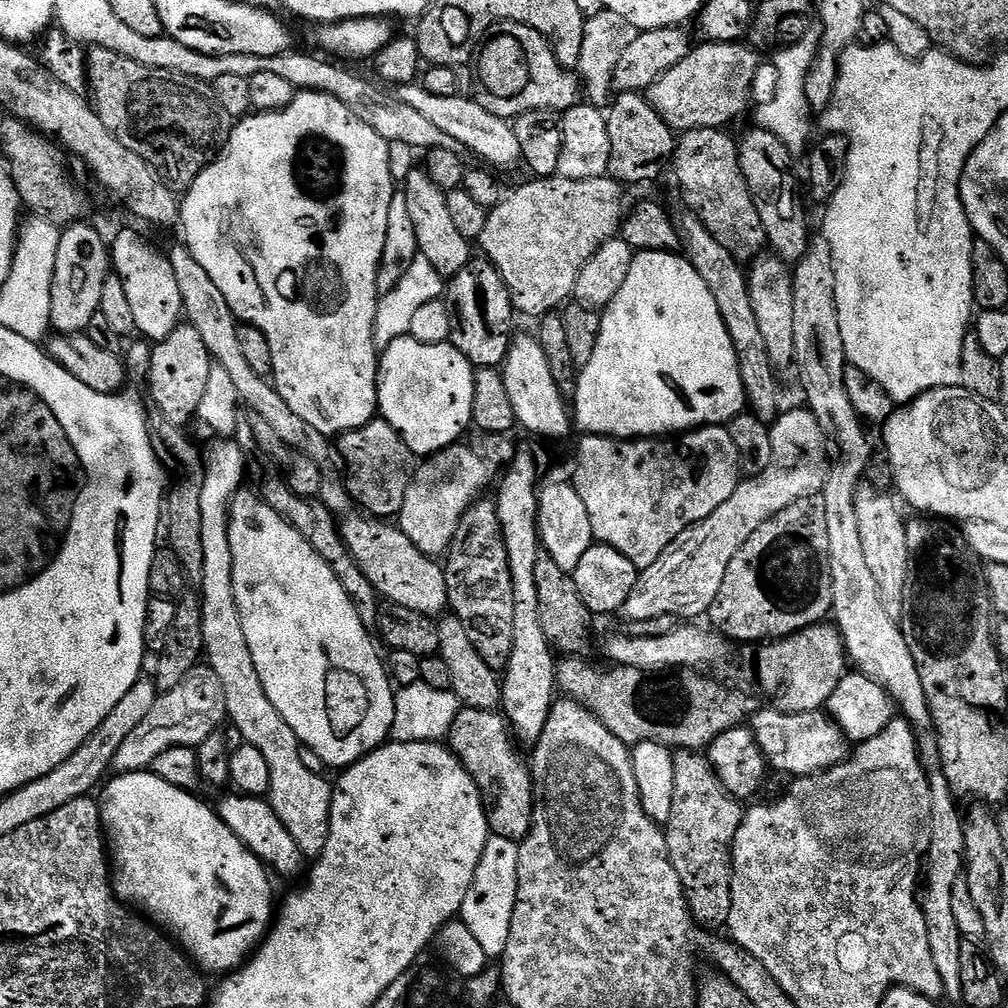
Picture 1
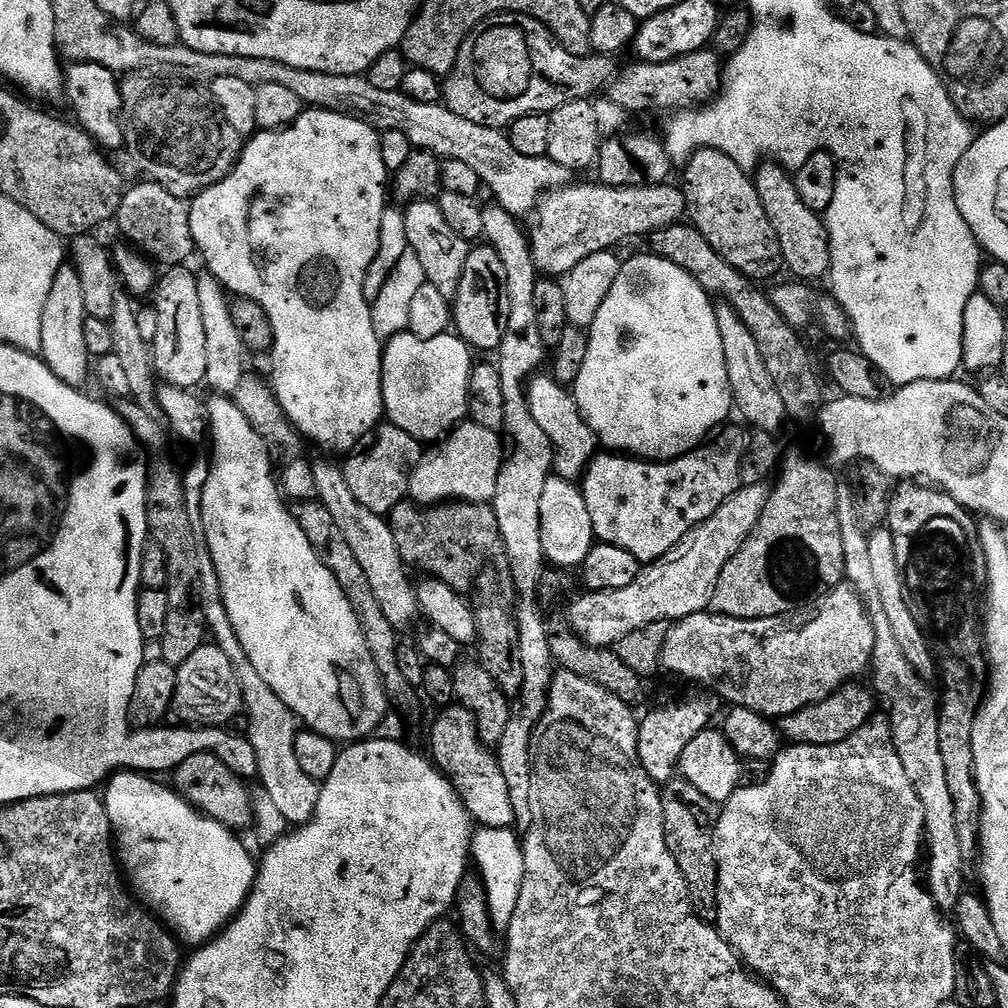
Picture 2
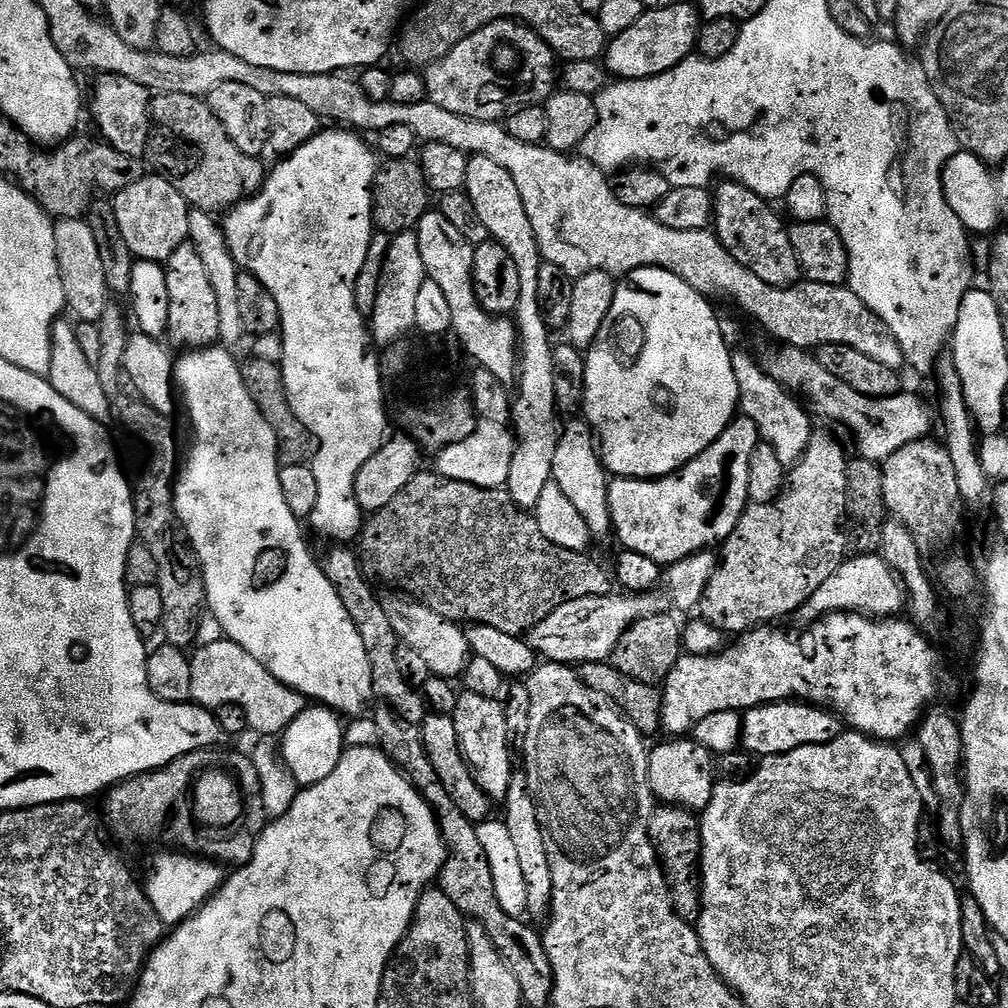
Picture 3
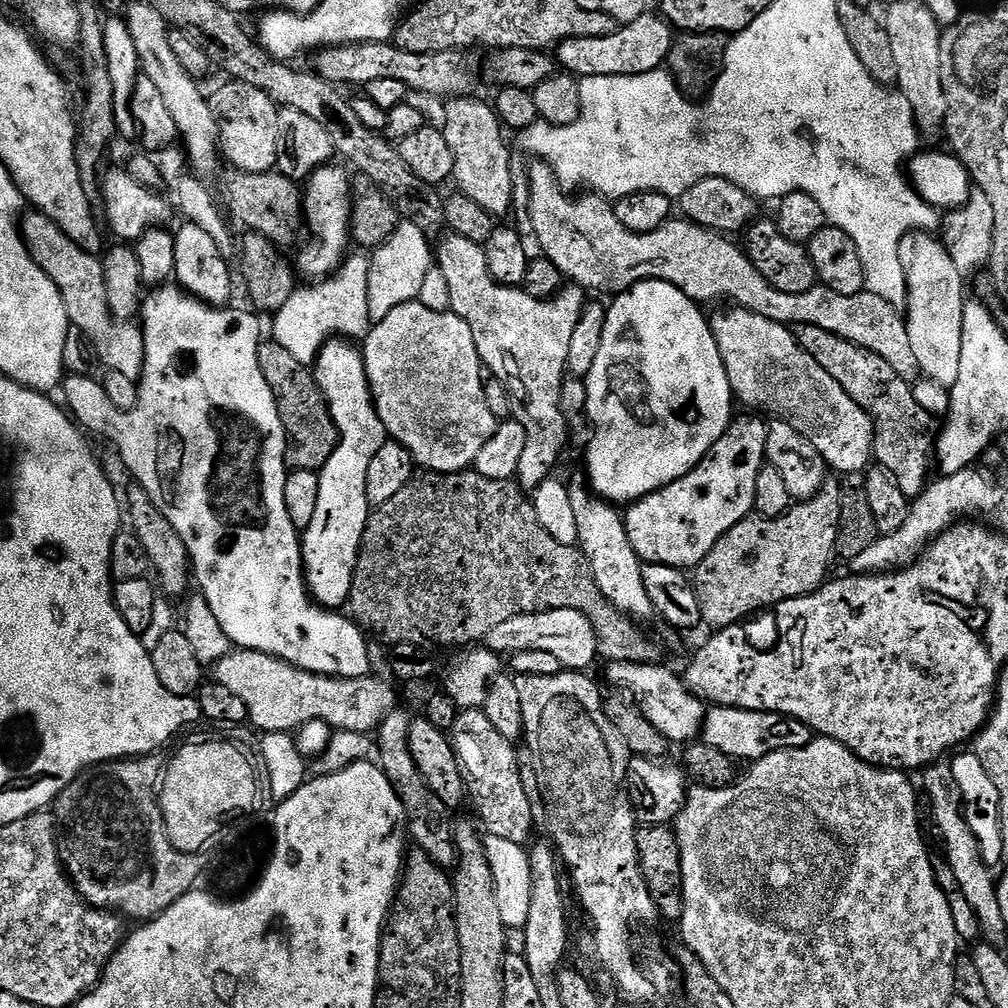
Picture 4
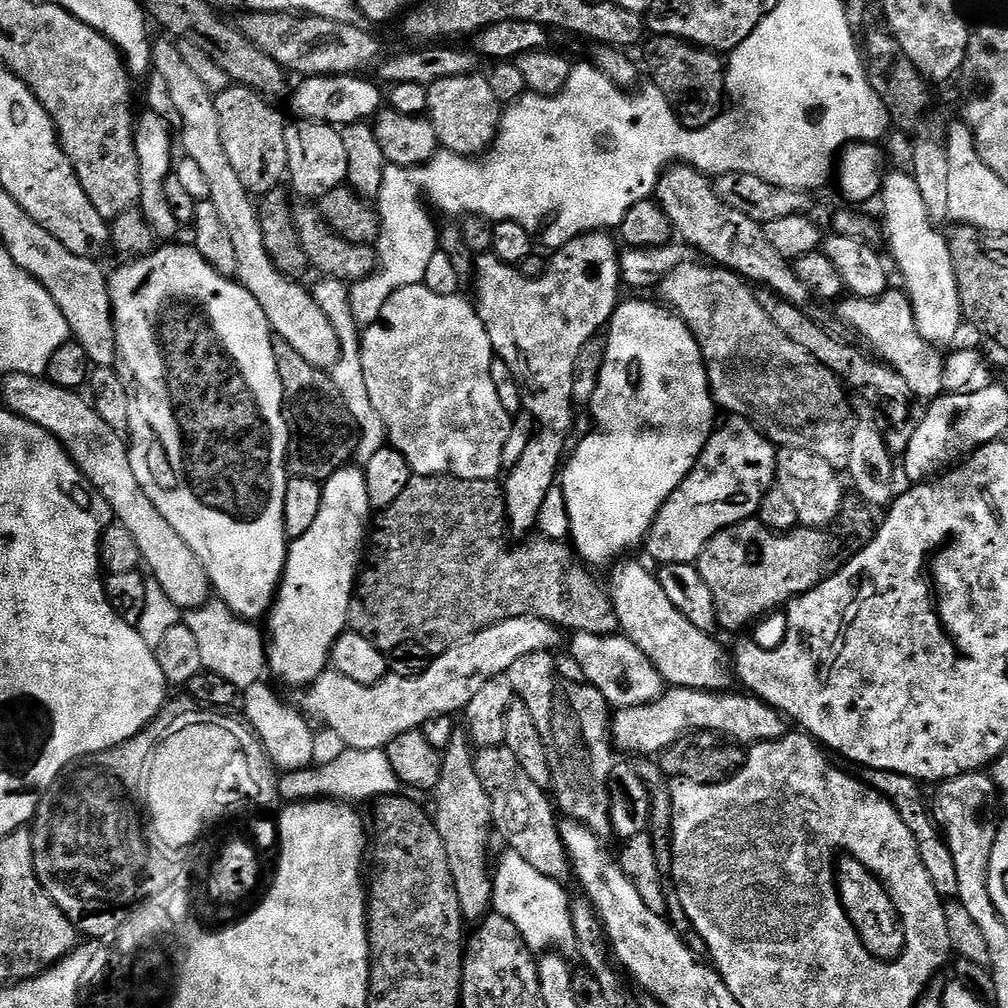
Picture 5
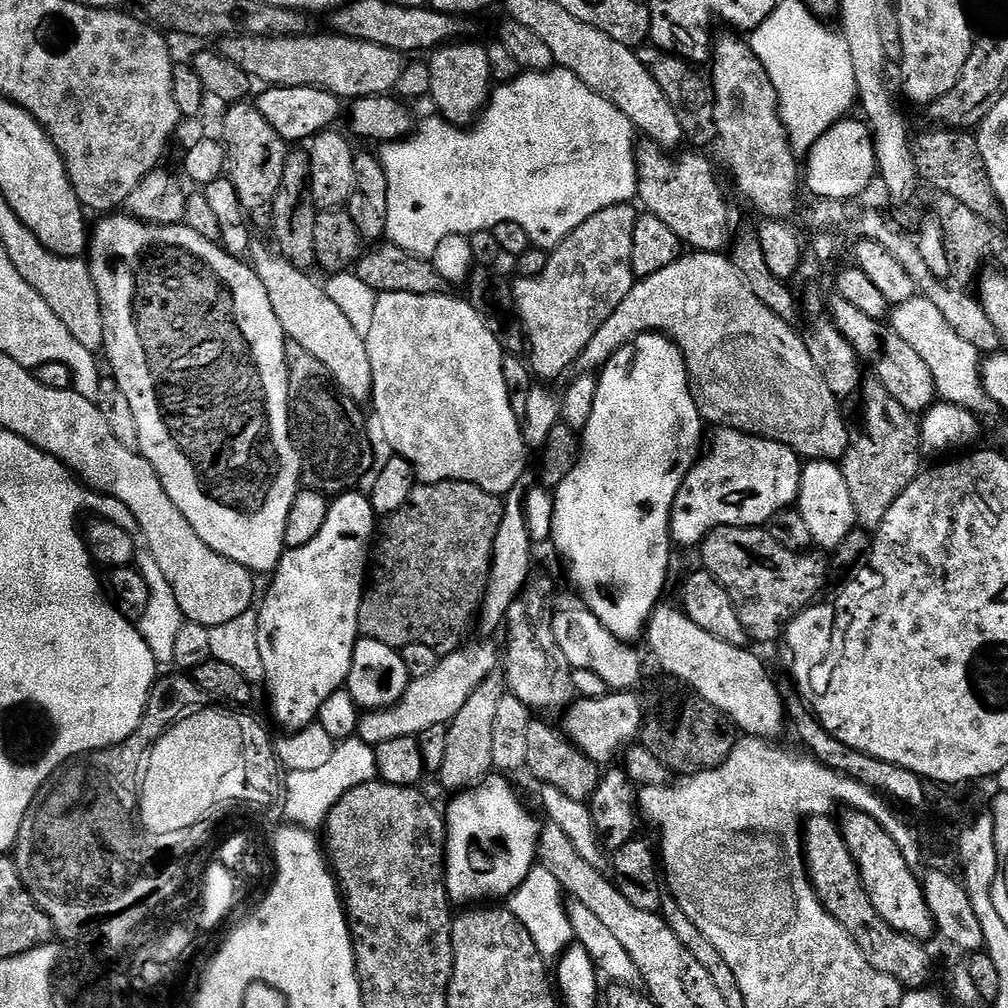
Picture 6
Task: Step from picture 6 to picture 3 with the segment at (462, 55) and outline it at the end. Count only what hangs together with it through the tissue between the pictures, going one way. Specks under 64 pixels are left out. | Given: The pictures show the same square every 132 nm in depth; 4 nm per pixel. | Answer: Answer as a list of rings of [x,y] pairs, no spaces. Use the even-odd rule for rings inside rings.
[[[472,156],[466,166],[466,182],[463,191],[467,192],[470,202],[474,202],[474,211],[486,225],[489,237],[510,254],[516,267],[520,283],[520,297],[514,313],[516,335],[518,337],[518,383],[514,388],[512,401],[511,427],[514,429],[516,449],[510,462],[510,474],[506,490],[519,508],[535,510],[542,490],[552,483],[554,450],[560,441],[556,416],[558,409],[554,398],[554,354],[553,341],[548,341],[550,330],[542,322],[542,310],[538,306],[538,270],[542,263],[540,247],[526,218],[522,206],[522,196],[514,186],[514,178],[498,162],[490,162],[485,156]]]

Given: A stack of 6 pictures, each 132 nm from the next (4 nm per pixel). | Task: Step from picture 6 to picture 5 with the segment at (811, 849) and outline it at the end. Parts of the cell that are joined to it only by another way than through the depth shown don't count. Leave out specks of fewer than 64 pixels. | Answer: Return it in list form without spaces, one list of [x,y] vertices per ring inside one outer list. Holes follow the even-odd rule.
[[[855,855],[839,857],[836,870],[836,889],[840,891],[840,901],[860,936],[860,940],[879,960],[894,960],[904,949],[904,927],[898,910],[892,901],[891,891],[879,880],[877,873],[867,868]]]

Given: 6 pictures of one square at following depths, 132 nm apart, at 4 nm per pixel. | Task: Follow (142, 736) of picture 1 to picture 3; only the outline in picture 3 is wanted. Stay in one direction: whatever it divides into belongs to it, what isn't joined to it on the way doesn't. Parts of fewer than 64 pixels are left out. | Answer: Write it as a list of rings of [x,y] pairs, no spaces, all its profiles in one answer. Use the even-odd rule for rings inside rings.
[[[223,638],[197,647],[190,659],[192,700],[209,710],[218,709],[224,704],[238,706],[246,714],[249,729],[253,733],[261,732],[261,737],[279,737],[306,707],[306,698],[300,692],[278,682],[278,678],[274,678],[270,670],[258,662],[258,658],[250,658],[242,646],[230,639]]]

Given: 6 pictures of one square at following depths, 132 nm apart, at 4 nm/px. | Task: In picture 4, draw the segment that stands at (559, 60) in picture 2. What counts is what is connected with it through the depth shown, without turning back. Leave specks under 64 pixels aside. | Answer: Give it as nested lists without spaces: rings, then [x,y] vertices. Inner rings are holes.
[[[366,42],[365,44],[335,44],[333,48],[321,48],[315,53],[315,71],[323,80],[331,84],[345,86],[344,84],[360,84],[367,86],[370,82],[378,82],[381,78],[394,78],[394,82],[402,82],[413,93],[421,92],[424,96],[444,96],[443,98],[455,98],[466,96],[473,91],[476,80],[478,84],[478,72],[472,69],[472,64],[464,60],[465,53],[459,52],[435,52],[434,54],[410,54],[410,50],[402,50],[395,42]]]

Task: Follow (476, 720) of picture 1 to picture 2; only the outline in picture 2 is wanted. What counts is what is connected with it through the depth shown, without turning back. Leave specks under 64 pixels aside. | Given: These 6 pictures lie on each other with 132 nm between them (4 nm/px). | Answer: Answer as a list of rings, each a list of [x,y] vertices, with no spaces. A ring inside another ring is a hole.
[[[457,702],[450,708],[443,709],[440,717],[432,724],[432,752],[430,759],[454,786],[458,798],[473,821],[482,828],[512,828],[515,825],[514,806],[510,803],[510,790],[506,787],[506,777],[502,774],[502,766],[498,762],[495,751],[482,742],[476,729],[470,710],[466,710]]]

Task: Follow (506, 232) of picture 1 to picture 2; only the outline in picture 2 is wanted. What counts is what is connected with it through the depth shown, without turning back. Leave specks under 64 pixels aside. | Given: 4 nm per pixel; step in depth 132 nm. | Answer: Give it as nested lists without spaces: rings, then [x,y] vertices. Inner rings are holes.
[[[599,182],[593,184],[571,183],[566,188],[557,188],[540,201],[535,213],[536,225],[530,228],[532,253],[537,273],[548,278],[563,278],[590,254],[598,254],[615,249],[615,244],[632,240],[635,236],[651,237],[652,233],[681,223],[688,211],[688,203],[683,191],[669,182],[658,186],[634,186],[633,188],[611,188]]]

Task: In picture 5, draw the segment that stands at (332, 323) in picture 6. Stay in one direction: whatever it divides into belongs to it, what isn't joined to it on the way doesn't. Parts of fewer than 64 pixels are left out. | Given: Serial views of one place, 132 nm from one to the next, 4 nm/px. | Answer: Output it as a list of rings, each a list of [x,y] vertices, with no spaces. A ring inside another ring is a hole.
[[[157,39],[153,43],[151,67],[166,78],[171,101],[178,110],[181,119],[178,127],[179,147],[181,144],[184,147],[183,155],[202,169],[202,175],[210,185],[208,199],[212,201],[214,210],[218,210],[218,218],[222,218],[222,223],[230,234],[238,261],[235,279],[243,288],[250,290],[254,298],[258,298],[258,306],[262,306],[268,324],[279,339],[290,342],[290,346],[294,346],[294,350],[298,350],[298,354],[302,354],[302,358],[306,358],[306,362],[316,368],[331,370],[340,357],[338,334],[330,318],[322,314],[315,295],[309,289],[307,292],[293,277],[282,275],[274,266],[270,254],[266,254],[257,201],[248,193],[246,186],[242,186],[222,146],[222,130],[218,126],[215,95],[206,90],[206,86],[202,86],[202,81],[189,69],[182,54],[178,54],[178,43],[168,40]]]

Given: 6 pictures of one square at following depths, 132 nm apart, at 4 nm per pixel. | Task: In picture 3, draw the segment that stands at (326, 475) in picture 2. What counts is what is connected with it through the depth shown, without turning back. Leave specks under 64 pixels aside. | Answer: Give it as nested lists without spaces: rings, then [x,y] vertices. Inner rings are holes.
[[[396,590],[387,594],[389,596],[384,596],[382,601],[399,643],[410,646],[410,650],[417,652],[426,662],[431,675],[445,678],[463,677],[470,653],[468,638],[461,625],[455,620],[447,620],[442,614],[438,614],[430,606],[426,606],[421,600],[415,600],[412,596],[403,595]]]

